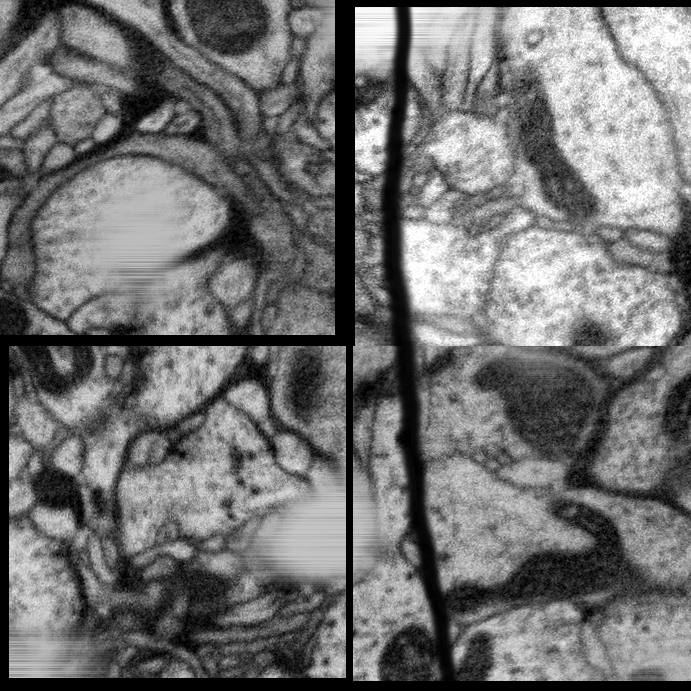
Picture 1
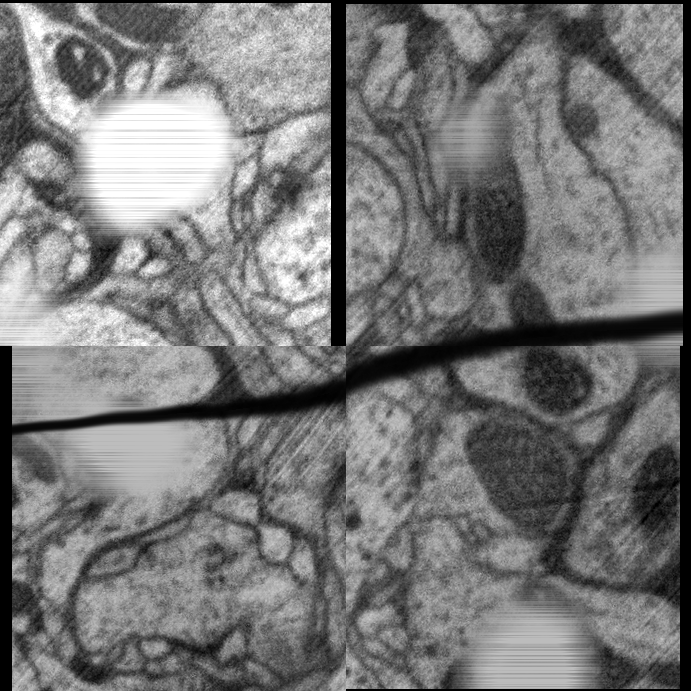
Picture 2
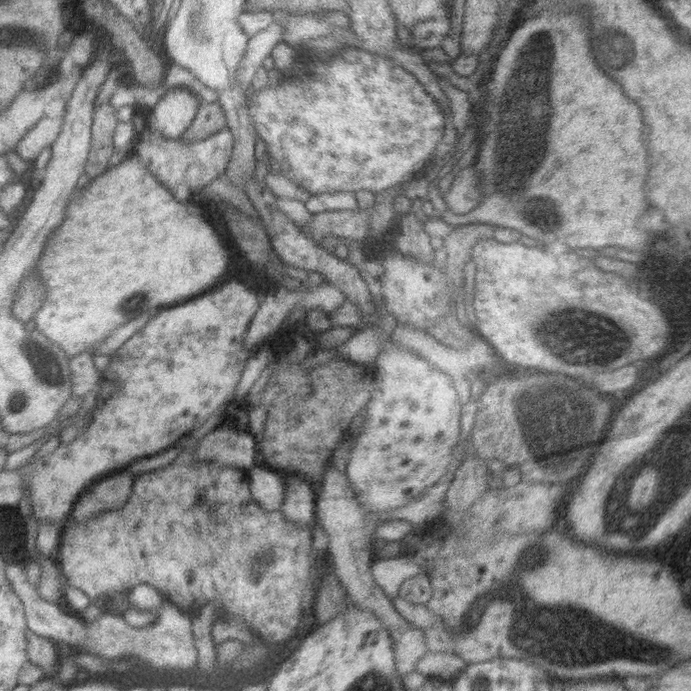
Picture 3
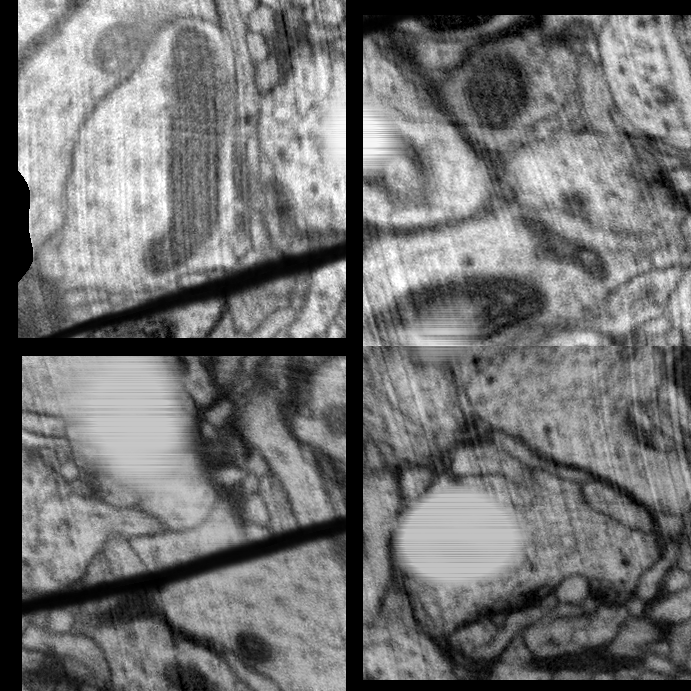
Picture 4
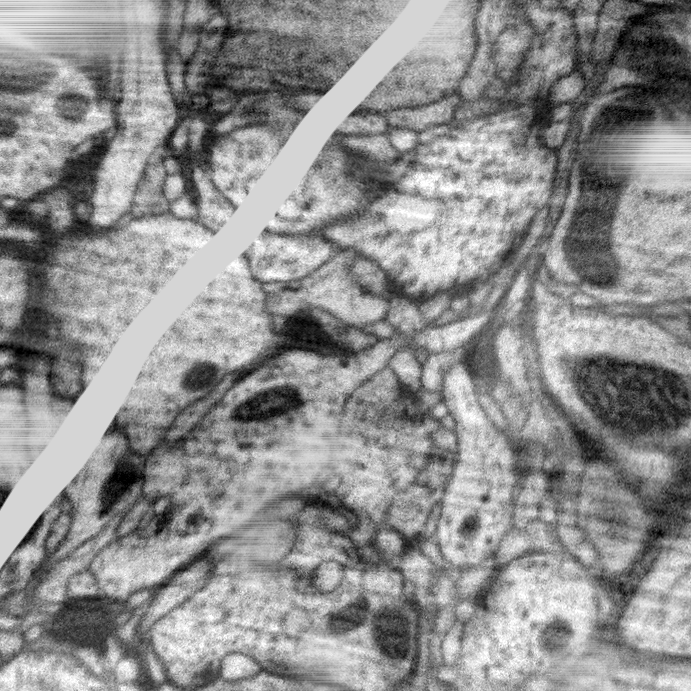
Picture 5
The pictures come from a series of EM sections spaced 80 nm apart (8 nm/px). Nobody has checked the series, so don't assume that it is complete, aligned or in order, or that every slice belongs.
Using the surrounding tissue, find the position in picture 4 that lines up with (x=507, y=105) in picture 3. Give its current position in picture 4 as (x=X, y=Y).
(x=214, y=108)

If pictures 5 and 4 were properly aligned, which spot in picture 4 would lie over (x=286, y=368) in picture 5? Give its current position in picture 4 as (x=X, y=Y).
(x=165, y=635)

